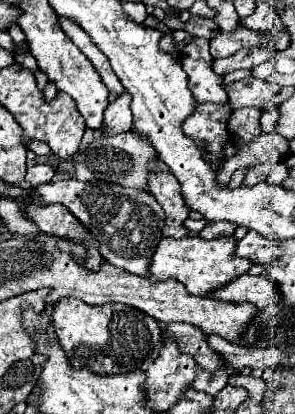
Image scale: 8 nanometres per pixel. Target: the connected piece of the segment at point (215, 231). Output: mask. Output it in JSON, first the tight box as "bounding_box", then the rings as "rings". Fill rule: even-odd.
{"bounding_box":[199,222,235,240],"rings":[[[209,222],[201,232],[199,236],[203,240],[213,240],[213,238],[219,238],[219,236],[231,236],[235,232],[235,224],[231,222]]]}

